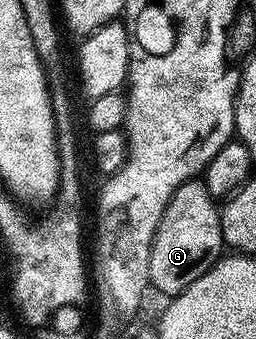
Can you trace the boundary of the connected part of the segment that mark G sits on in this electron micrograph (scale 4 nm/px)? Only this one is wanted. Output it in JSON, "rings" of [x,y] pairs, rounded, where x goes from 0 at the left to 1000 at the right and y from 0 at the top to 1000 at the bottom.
{"rings":[[[789,534],[715,540],[676,569],[645,628],[629,640],[617,676],[590,714],[590,755],[582,758],[582,835],[648,876],[699,870],[754,829],[770,829],[777,811],[797,811],[836,776],[855,773],[879,740],[871,690],[863,687],[863,652],[855,649],[859,614],[848,608],[844,578],[809,566],[809,546]]]}

